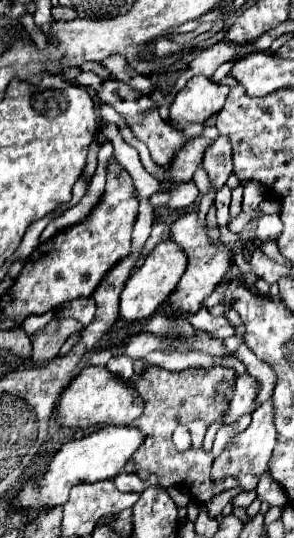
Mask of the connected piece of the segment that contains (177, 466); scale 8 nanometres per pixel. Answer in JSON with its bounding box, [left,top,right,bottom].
[134,367,234,501]

